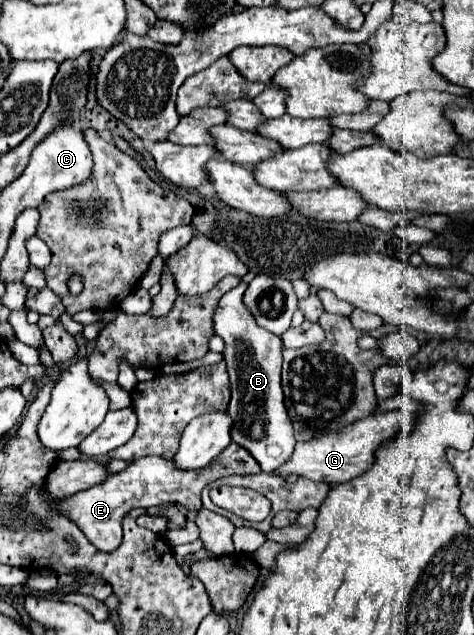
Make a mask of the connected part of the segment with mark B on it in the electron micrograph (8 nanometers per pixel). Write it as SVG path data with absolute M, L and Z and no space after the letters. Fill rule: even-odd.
M239 283L231 291L227 291L215 313L213 313L213 329L225 341L225 363L227 373L231 377L231 403L227 413L233 419L231 439L245 447L261 465L265 473L273 473L279 463L289 459L295 447L291 419L283 405L281 391L281 339L263 327L257 327L251 311L243 303L243 293L247 285ZM255 427L263 429L261 437L253 437Z

